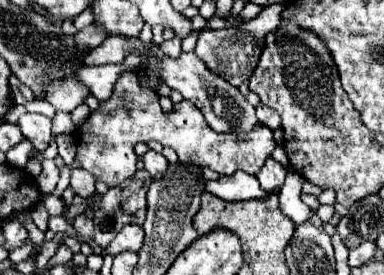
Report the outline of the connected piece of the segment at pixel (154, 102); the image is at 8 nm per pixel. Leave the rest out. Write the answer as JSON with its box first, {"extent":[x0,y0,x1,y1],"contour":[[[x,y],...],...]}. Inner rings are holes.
{"extent":[75,71,279,187],"contour":[[[125,71],[119,77],[111,99],[103,101],[101,107],[93,111],[81,127],[77,127],[75,137],[77,159],[81,161],[81,167],[105,181],[109,187],[117,187],[135,175],[137,155],[133,147],[149,139],[157,139],[163,147],[171,147],[183,163],[209,167],[219,175],[233,175],[237,169],[257,175],[259,167],[263,167],[263,159],[267,159],[267,155],[271,155],[279,145],[273,131],[263,123],[257,123],[249,131],[249,137],[239,137],[235,133],[215,133],[203,119],[203,113],[191,101],[173,105],[173,111],[165,115],[159,105],[159,95],[151,89],[143,89],[135,71]]]}

